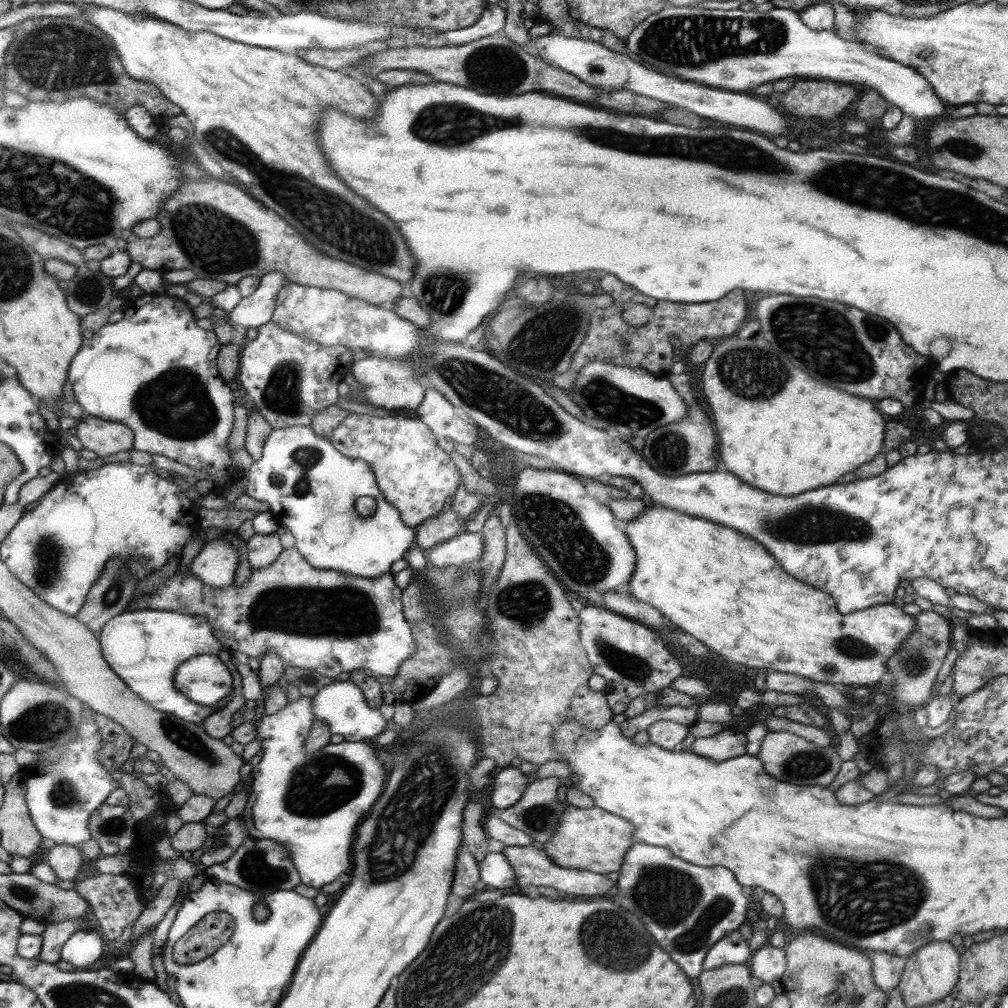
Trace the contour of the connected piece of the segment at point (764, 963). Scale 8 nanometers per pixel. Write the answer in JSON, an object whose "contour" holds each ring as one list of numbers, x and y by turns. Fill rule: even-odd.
{"contour":[[769,943,762,949,754,951,754,956,750,958,751,974,760,978,764,983,771,984,774,980,779,980,786,967,785,951,774,948]]}

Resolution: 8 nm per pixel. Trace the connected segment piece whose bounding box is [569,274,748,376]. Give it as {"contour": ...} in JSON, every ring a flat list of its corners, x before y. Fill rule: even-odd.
{"contour":[[607,274,598,282,602,292,613,298,613,305,607,309,598,309,592,313,588,332,572,355,569,370,575,373,593,360,607,360,618,366,641,366,654,375,666,376,674,363,671,334,675,334,681,344,694,344,702,340,715,341,737,334,746,323,746,296,744,290,731,290,720,300,701,303,681,303,659,301,642,294,634,287,624,284,617,276],[634,304,646,304,651,307,652,315,642,325,630,325,624,322,622,313]]}

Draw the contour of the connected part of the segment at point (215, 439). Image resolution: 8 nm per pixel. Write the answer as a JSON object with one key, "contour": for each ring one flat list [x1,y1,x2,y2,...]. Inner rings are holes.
{"contour":[[145,293,129,301,124,317,115,323,106,323,83,340,80,350,72,358,68,378,74,397,84,413,104,421,121,423,135,435,133,448,164,456,188,468,191,473,201,470,214,477,214,493,226,495,227,490,242,475,232,465,232,452,228,448,235,415,234,396,217,369,217,356,221,344,217,334,196,325,192,306,182,298,165,294]]}

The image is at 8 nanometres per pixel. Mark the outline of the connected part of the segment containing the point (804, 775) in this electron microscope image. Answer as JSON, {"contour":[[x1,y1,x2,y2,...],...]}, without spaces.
{"contour":[[769,731,764,737,757,757,762,761,764,770,778,780,798,785,828,785,836,778,842,760,837,747,830,744,819,747,805,738,784,731]]}

